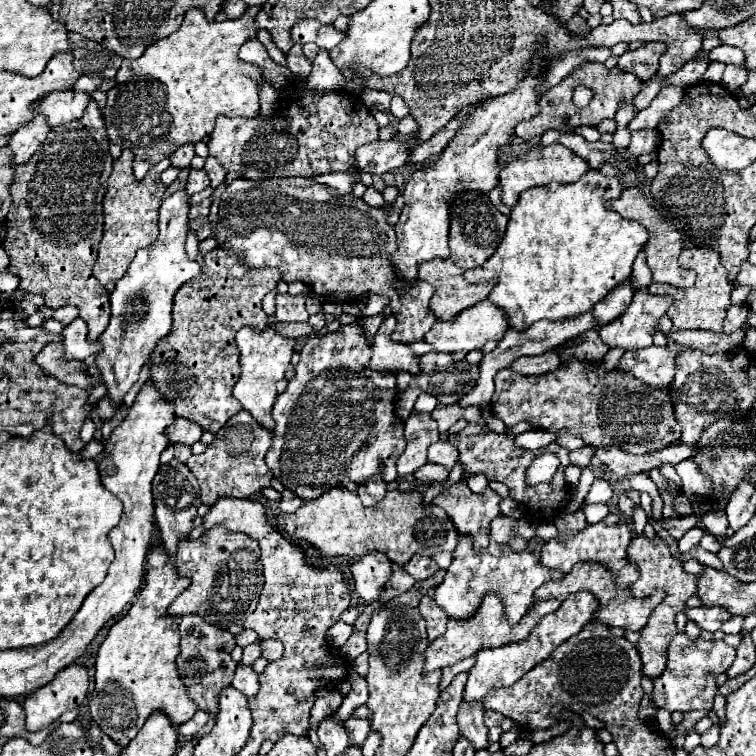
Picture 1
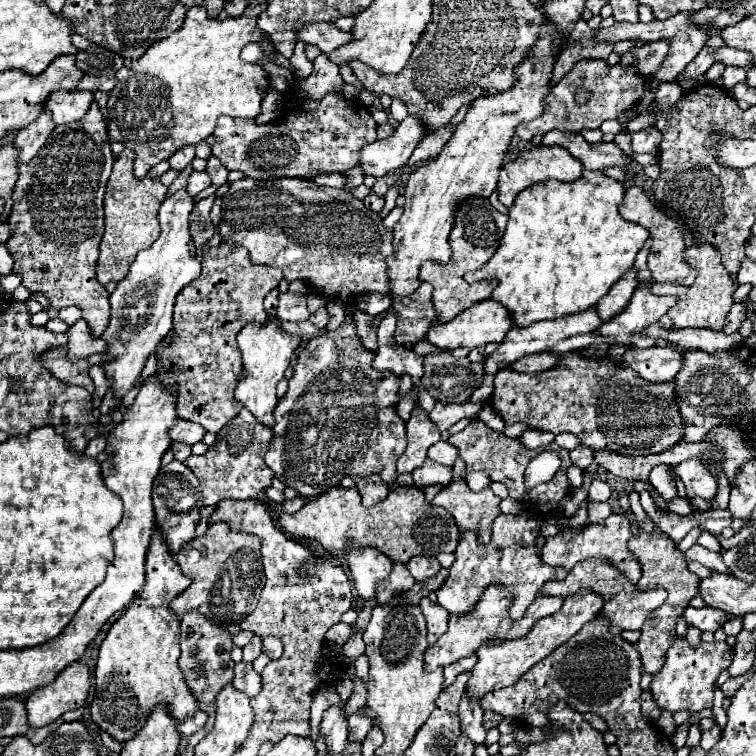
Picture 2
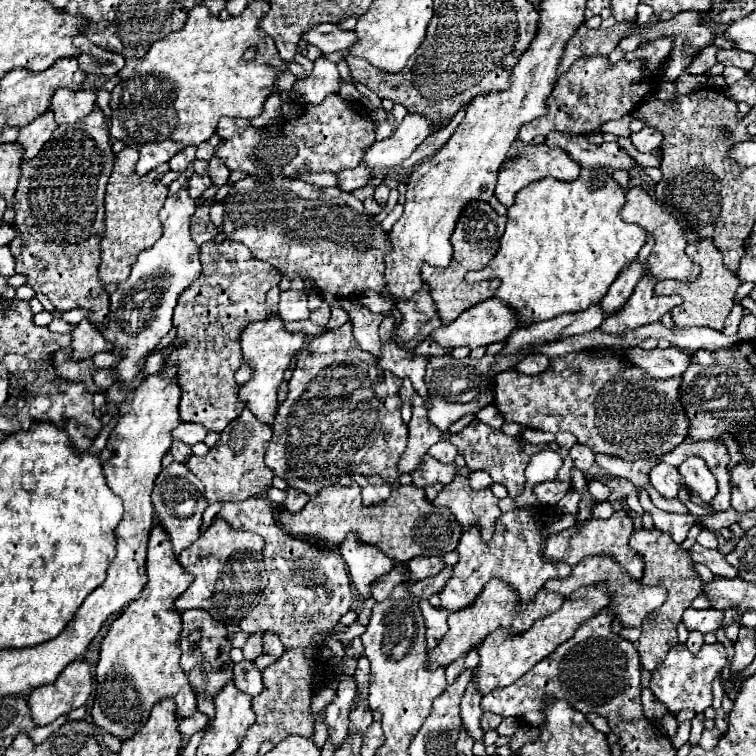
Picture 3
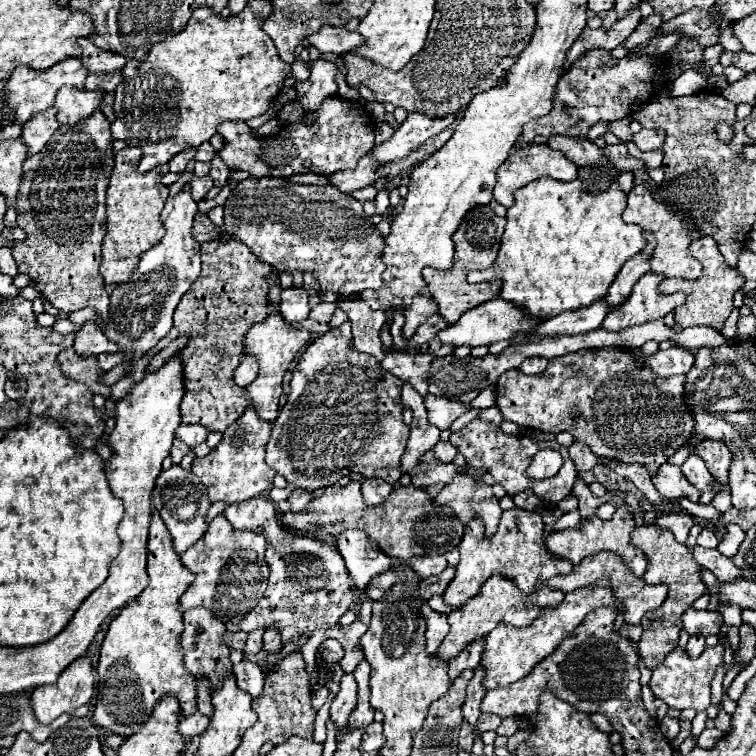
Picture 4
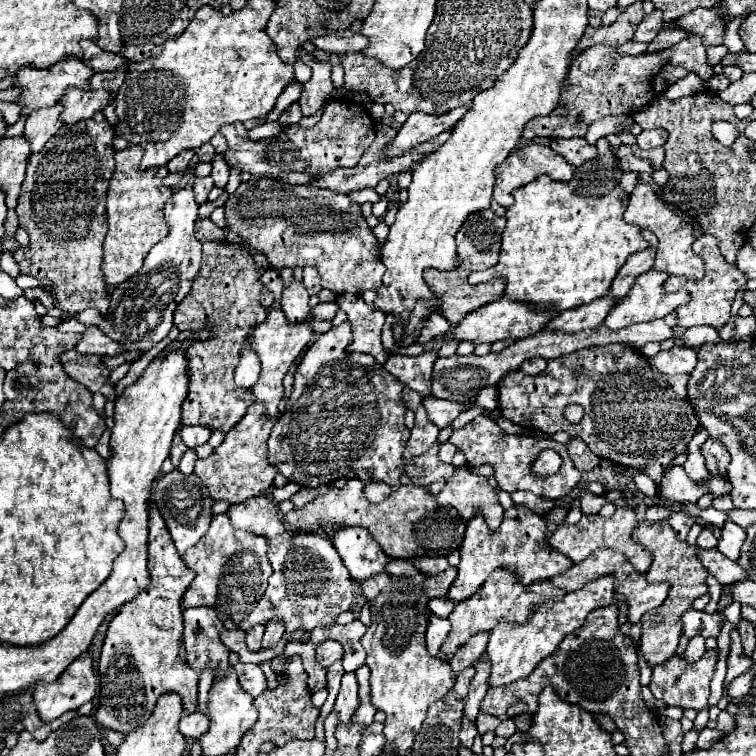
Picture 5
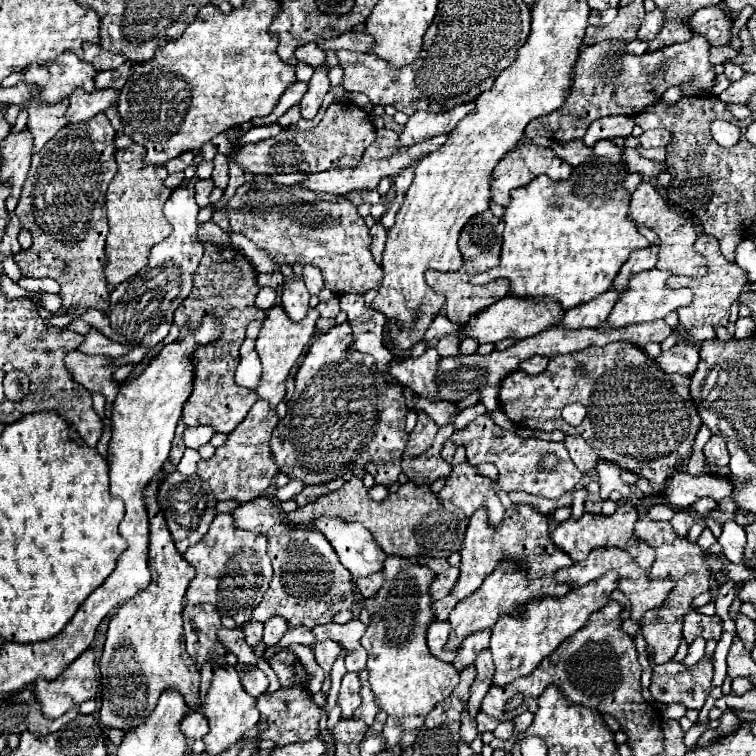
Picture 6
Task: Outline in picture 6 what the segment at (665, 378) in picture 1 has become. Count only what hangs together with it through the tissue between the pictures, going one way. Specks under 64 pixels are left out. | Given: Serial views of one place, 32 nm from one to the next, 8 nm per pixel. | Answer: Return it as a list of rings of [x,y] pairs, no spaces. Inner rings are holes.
[[[678,342],[674,344],[670,350],[664,350],[656,362],[660,364],[660,368],[664,372],[680,372],[680,374],[688,374],[692,376],[692,372],[698,368],[700,362],[700,354],[696,350],[694,344],[686,344],[686,342]]]

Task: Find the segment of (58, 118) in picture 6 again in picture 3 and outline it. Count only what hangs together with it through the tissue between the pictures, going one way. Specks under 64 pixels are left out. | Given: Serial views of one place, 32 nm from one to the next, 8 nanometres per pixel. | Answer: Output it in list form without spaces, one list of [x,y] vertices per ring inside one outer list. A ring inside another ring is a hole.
[[[52,110],[40,114],[36,120],[32,120],[32,124],[26,124],[18,136],[18,142],[24,146],[24,160],[34,158],[42,150],[42,146],[50,140],[50,136],[56,128],[58,128],[58,124],[54,120]]]

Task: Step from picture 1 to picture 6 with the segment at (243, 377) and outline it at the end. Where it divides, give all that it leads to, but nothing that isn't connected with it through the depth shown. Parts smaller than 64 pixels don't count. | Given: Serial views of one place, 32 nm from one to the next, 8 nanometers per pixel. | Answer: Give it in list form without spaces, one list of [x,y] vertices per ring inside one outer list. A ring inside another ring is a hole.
[[[280,304],[272,306],[266,312],[264,326],[262,326],[260,336],[256,340],[256,352],[258,352],[258,356],[260,356],[262,364],[264,364],[264,374],[262,374],[260,386],[256,388],[256,394],[260,398],[268,400],[272,410],[276,410],[276,404],[284,398],[284,394],[286,394],[286,378],[288,378],[292,366],[296,364],[296,360],[300,358],[300,354],[304,352],[304,348],[310,344],[310,340],[312,340],[312,336],[316,332],[318,318],[320,318],[320,312],[316,308],[310,308],[306,318],[300,320],[300,322],[292,322]]]

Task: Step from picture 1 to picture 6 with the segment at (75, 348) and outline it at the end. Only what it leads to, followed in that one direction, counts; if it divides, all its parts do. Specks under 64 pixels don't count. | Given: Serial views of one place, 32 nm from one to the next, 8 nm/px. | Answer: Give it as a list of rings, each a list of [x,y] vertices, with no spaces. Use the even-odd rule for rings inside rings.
[[[92,328],[92,330],[86,334],[86,340],[84,340],[84,344],[82,344],[78,350],[84,352],[84,354],[88,354],[88,356],[104,354],[104,356],[112,356],[112,358],[122,358],[122,356],[126,356],[132,348],[114,342],[114,340],[106,338],[100,330]]]

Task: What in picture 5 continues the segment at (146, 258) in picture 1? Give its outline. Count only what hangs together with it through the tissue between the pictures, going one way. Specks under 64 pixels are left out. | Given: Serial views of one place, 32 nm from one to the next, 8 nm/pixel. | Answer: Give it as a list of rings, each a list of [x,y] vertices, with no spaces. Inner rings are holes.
[[[182,188],[172,194],[164,206],[164,218],[170,226],[170,234],[152,246],[144,266],[130,280],[116,286],[116,290],[110,294],[110,308],[106,312],[106,318],[112,324],[108,336],[112,340],[132,340],[136,350],[142,352],[156,346],[170,332],[172,314],[190,292],[202,258],[202,242],[198,242],[194,236],[198,204],[194,200],[192,188]]]

